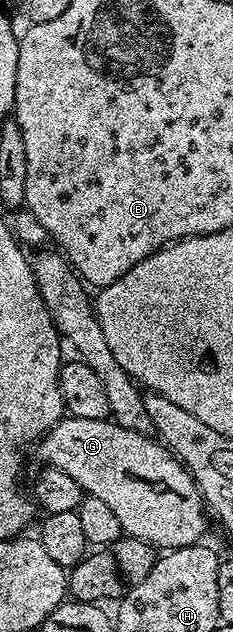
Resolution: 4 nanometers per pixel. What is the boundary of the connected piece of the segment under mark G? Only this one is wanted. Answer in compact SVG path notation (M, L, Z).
M63 416L45 436L38 439L36 449L38 449L39 463L60 468L60 472L68 472L68 476L72 476L72 480L76 480L76 484L80 484L80 488L89 495L89 497L95 498L96 500L104 500L104 504L108 504L108 508L112 508L112 512L116 512L116 520L120 520L123 531L125 531L129 537L144 540L150 543L151 546L161 548L163 551L175 550L181 546L192 546L203 541L202 533L206 530L206 514L208 518L208 510L203 503L202 494L198 490L198 485L195 484L194 478L189 470L162 445L161 441L155 440L151 435L132 432L128 428L116 424L113 420L80 419Z

